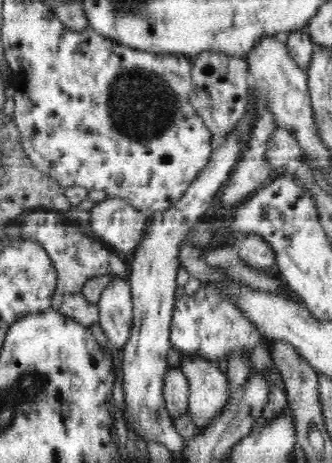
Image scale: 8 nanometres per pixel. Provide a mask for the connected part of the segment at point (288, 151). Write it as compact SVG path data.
M281 127L275 129L275 133L269 137L267 148L269 149L266 152L266 160L272 169L284 167L287 165L285 159L293 159L293 157L299 157L303 153L293 132Z

